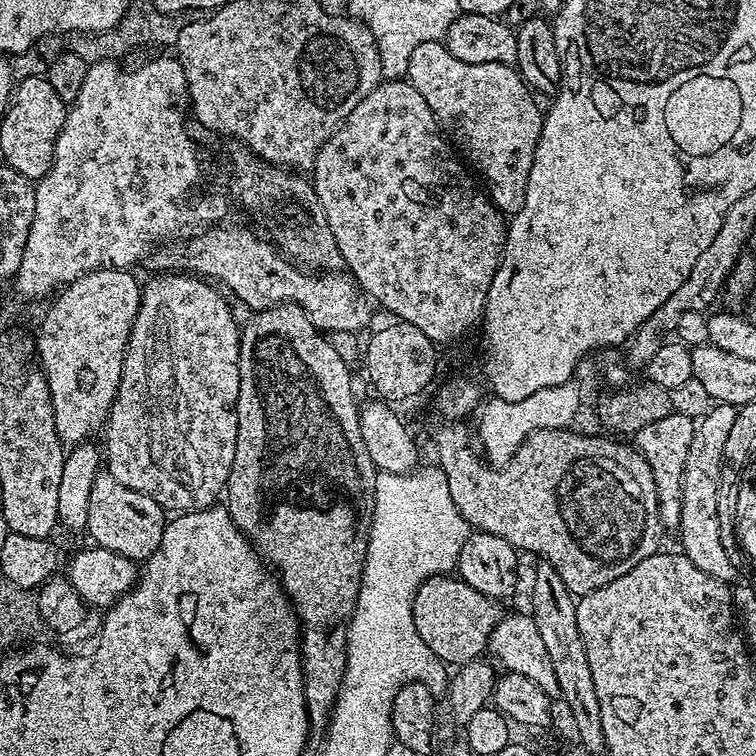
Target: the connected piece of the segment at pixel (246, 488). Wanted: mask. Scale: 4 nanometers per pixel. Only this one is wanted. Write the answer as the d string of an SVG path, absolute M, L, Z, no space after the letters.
M278 304L272 308L253 311L249 316L248 325L243 325L240 334L240 381L236 403L238 438L234 446L234 466L230 470L226 485L226 497L228 496L226 507L234 526L238 526L240 533L251 542L260 559L278 573L280 587L292 602L292 609L296 611L296 618L300 621L300 661L304 671L304 697L308 707L308 719L313 725L324 726L332 715L336 695L342 686L346 670L347 626L356 609L358 590L362 586L362 570L368 549L368 528L372 524L374 510L374 482L377 470L374 462L370 462L366 442L362 442L360 409L358 400L352 397L352 376L348 373L348 364L340 357L339 350L328 341L331 339L317 329L307 313L296 304Z

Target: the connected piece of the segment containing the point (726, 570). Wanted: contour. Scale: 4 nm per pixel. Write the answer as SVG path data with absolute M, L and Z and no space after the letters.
M716 404L704 417L699 417L694 438L690 438L690 450L686 453L686 470L682 478L680 499L682 514L678 535L682 554L690 558L690 562L694 562L698 570L710 574L710 578L725 582L732 582L735 578L737 561L726 554L726 546L722 546L722 530L718 526L718 486L722 478L726 437L734 427L737 411L735 404Z

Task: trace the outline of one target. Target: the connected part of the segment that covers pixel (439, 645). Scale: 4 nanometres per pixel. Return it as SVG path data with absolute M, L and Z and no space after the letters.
M452 574L431 576L414 594L414 627L446 666L459 666L481 659L489 647L491 632L502 617L501 605L478 594L474 586Z

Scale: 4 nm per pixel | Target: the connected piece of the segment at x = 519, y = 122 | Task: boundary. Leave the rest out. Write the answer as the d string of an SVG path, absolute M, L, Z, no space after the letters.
M435 40L434 42L421 42L421 44L414 49L414 54L410 54L406 79L408 83L414 86L414 90L418 90L418 94L422 94L422 98L426 98L426 106L430 106L430 110L434 114L437 124L440 126L441 133L451 141L455 151L475 169L478 176L478 171L480 171L481 177L479 176L479 179L486 185L486 191L488 197L492 199L492 205L495 206L498 211L505 214L515 214L518 210L522 210L522 202L526 202L526 182L530 182L530 166L534 166L534 150L538 146L538 138L544 129L545 113L542 111L542 108L536 105L535 99L537 99L537 97L534 95L533 90L524 83L524 79L517 72L517 69L511 64L499 64L498 62L462 62L461 59L454 58L454 55L450 54L450 50L447 49L444 42Z

